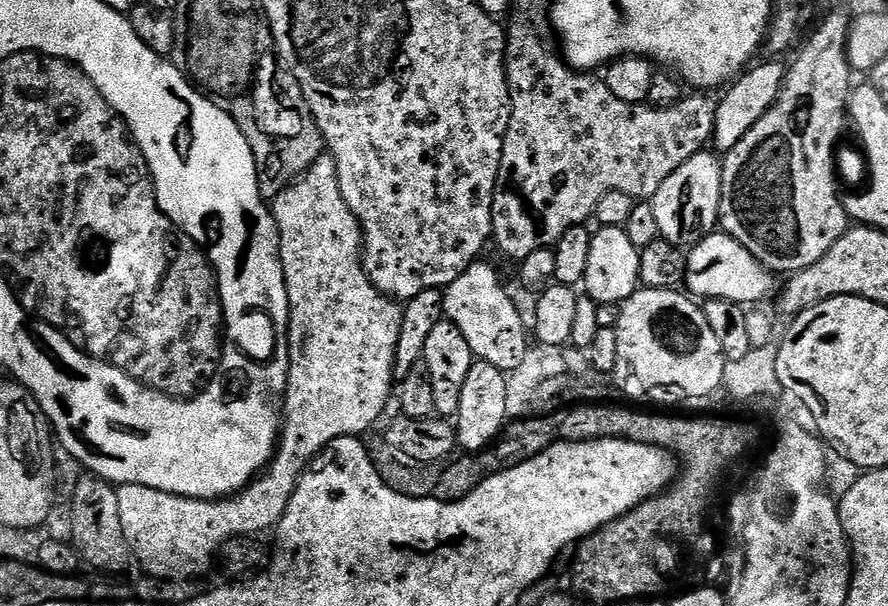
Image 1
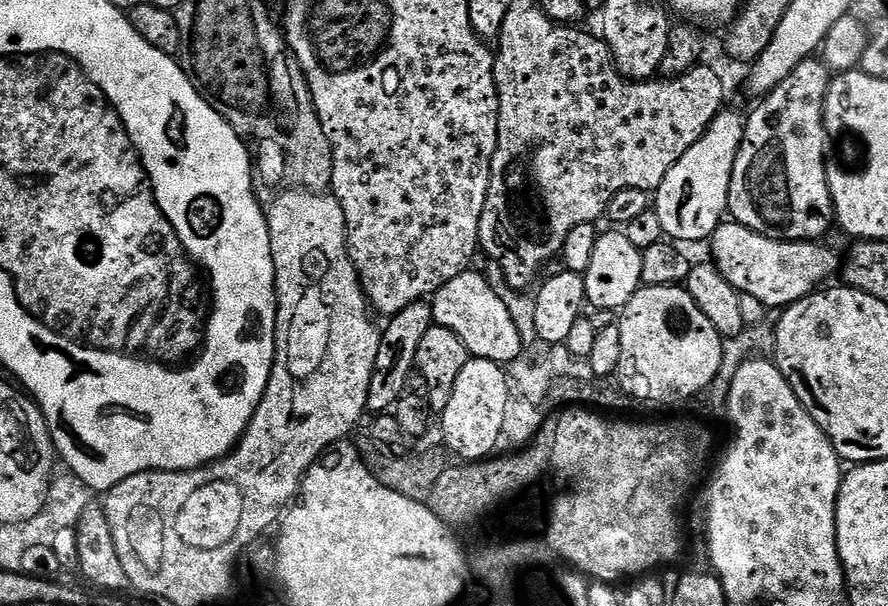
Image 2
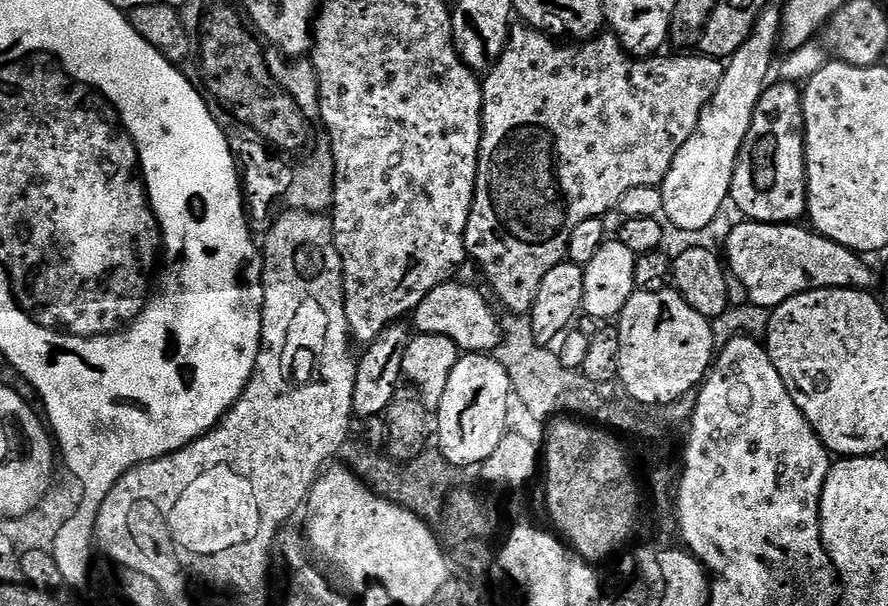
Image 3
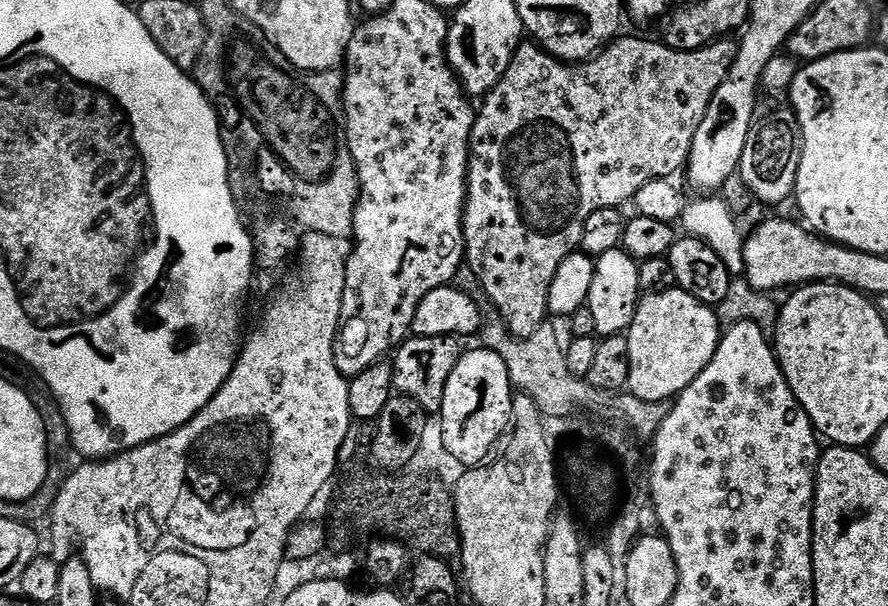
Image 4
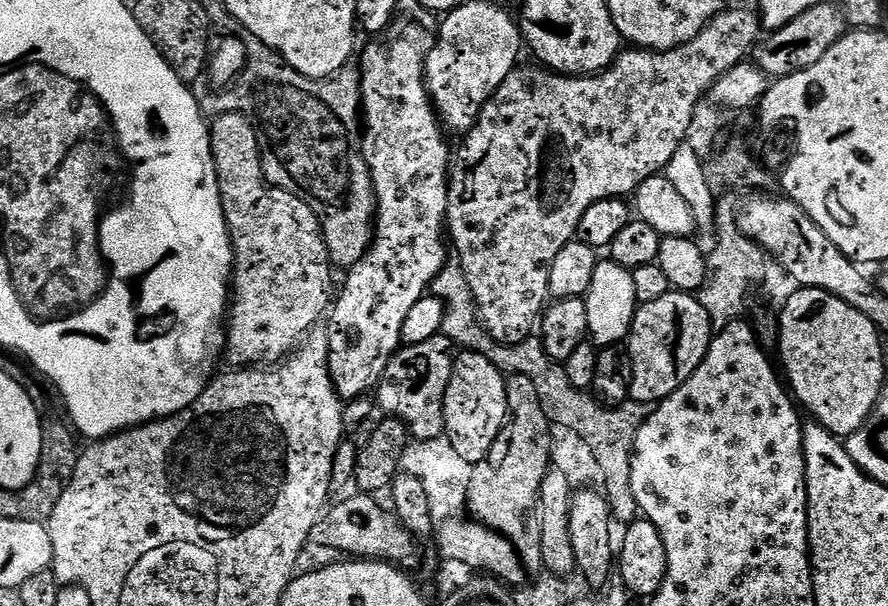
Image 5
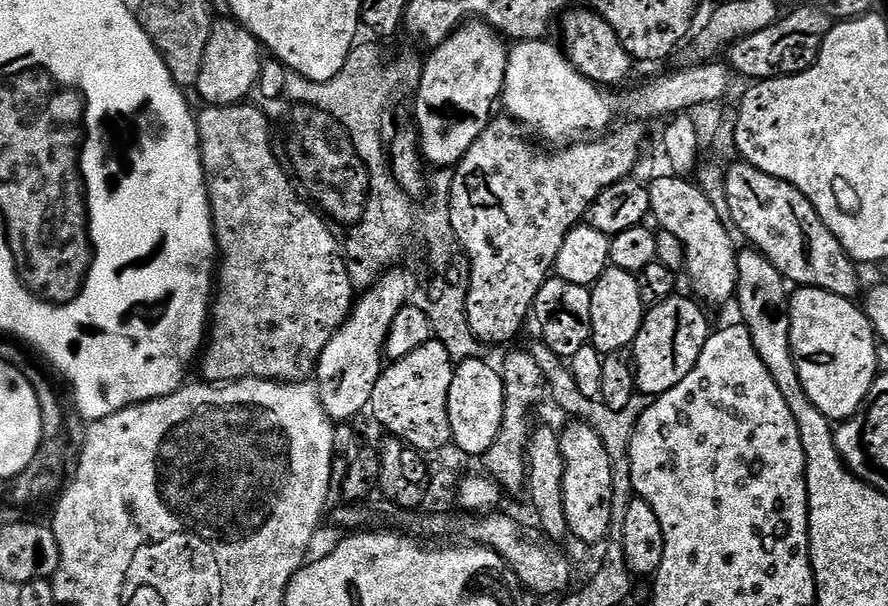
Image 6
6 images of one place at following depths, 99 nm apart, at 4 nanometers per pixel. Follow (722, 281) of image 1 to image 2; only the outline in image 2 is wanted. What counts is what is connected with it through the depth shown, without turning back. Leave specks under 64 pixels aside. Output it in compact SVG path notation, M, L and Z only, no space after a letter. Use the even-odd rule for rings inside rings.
M722 222L716 227L716 232L710 237L710 245L712 244L712 256L710 256L711 263L715 264L716 269L719 270L722 278L726 278L726 282L730 282L730 286L737 288L743 295L750 298L758 298L758 302L764 304L765 309L785 309L789 304L798 302L803 296L810 296L813 292L817 291L832 275L837 275L838 269L841 267L841 257L836 257L830 249L827 248L827 243L824 242L809 242L806 240L772 240L769 236L758 234L754 230L750 230L746 226L737 224L735 222Z

